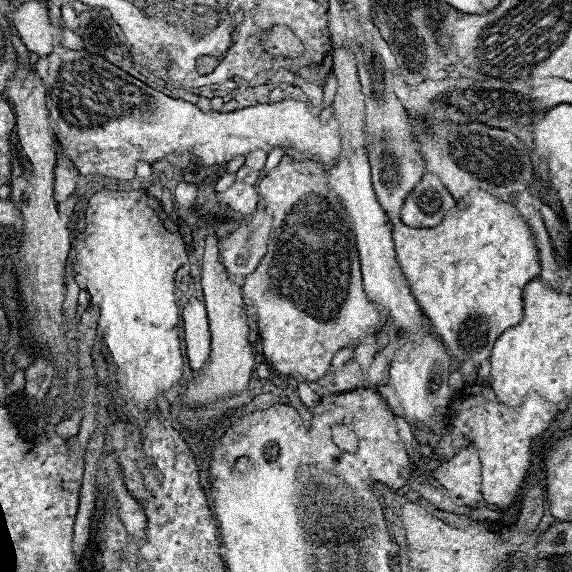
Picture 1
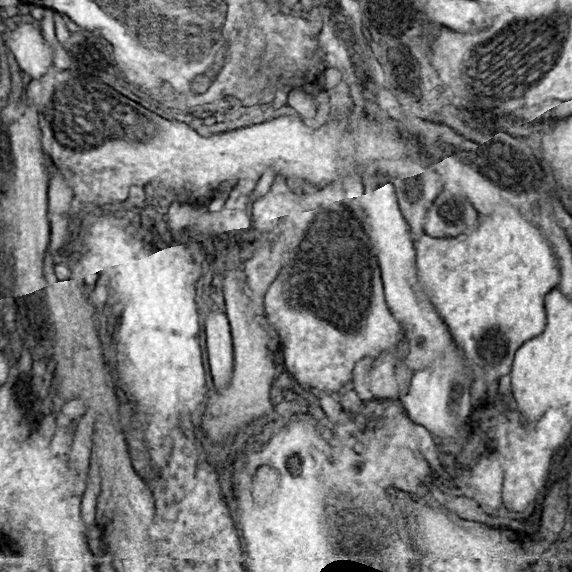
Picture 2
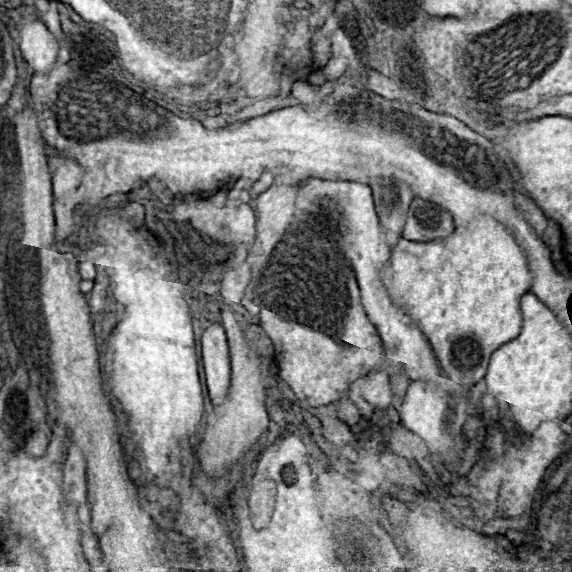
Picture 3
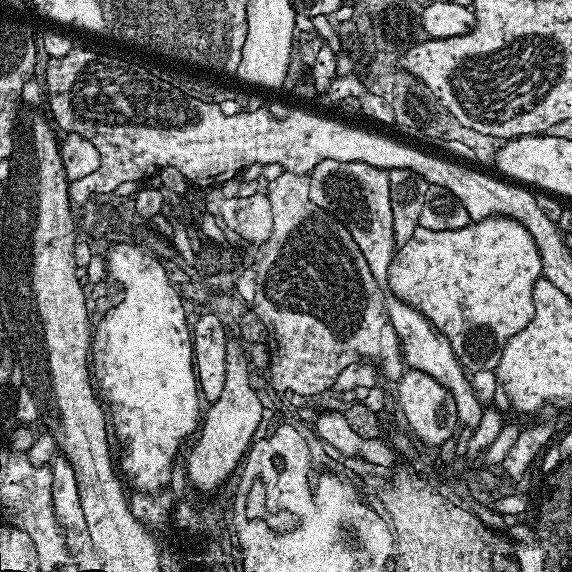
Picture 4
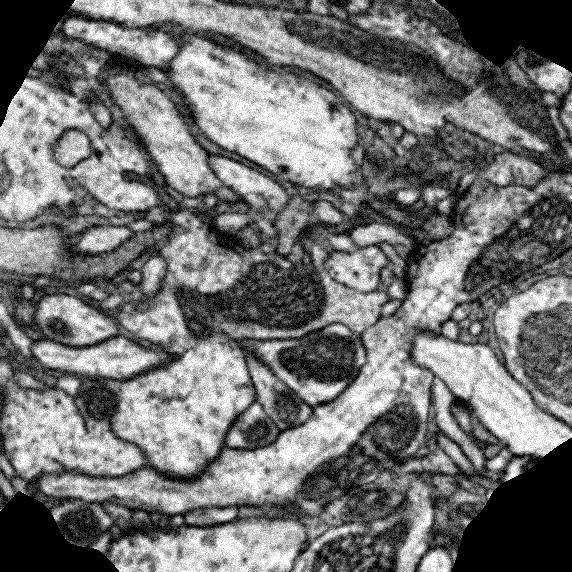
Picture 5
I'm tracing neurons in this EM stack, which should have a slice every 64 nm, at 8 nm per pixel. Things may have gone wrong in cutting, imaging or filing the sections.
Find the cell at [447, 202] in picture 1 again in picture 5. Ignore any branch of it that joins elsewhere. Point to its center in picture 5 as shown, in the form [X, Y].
[251, 429]

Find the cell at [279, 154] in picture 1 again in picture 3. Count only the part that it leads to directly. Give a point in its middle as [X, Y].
[263, 185]

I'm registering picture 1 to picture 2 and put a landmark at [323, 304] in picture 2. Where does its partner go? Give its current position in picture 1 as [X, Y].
[302, 296]

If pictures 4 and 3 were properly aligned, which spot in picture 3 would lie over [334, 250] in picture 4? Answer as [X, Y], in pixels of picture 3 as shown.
[319, 263]

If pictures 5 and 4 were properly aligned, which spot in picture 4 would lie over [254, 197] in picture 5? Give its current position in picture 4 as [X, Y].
[220, 351]

